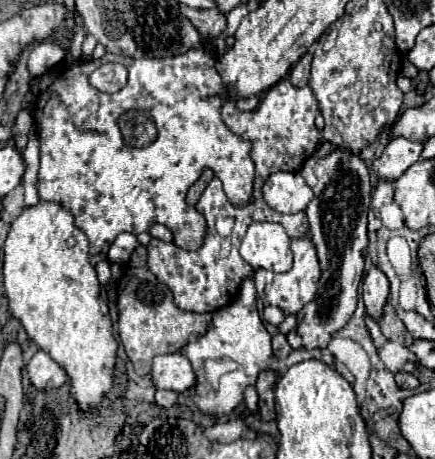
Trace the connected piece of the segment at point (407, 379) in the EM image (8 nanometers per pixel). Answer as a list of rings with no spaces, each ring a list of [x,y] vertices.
[[[397,373],[395,381],[397,381],[397,385],[401,389],[415,389],[419,385],[419,379],[415,375],[411,375],[411,373]]]

